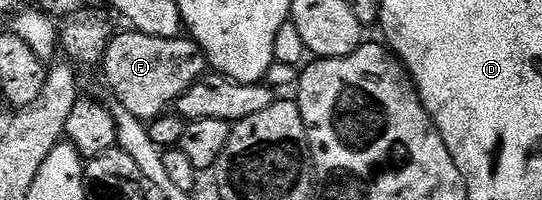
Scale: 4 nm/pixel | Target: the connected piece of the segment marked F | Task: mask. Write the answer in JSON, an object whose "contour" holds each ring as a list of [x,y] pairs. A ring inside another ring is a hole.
{"contour":[[[124,31],[111,38],[104,52],[102,70],[108,80],[108,89],[116,96],[116,105],[126,107],[130,115],[134,115],[139,121],[151,123],[157,117],[163,117],[175,106],[176,100],[186,95],[209,72],[210,66],[204,51],[196,46],[191,39],[158,39],[150,35],[142,35],[135,31]]]}

